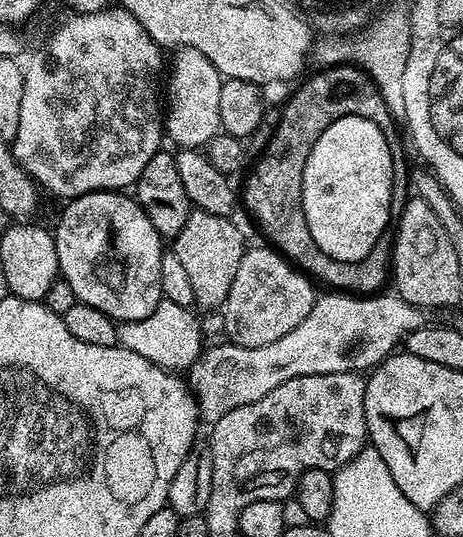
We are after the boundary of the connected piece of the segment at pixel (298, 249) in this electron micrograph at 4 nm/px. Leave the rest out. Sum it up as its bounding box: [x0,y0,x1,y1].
[240,65,346,288]

